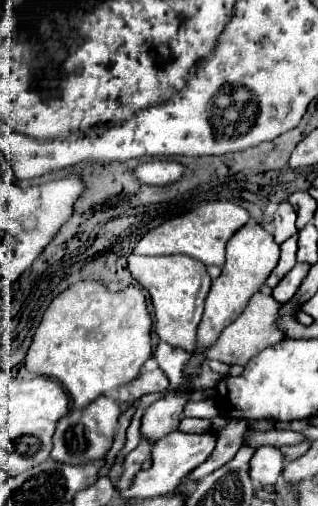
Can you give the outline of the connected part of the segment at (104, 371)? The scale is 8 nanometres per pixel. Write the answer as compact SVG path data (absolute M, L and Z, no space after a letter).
M81 281L57 295L43 313L43 319L33 335L33 343L27 351L25 367L35 375L45 375L61 381L71 395L73 405L77 409L83 409L99 395L119 389L139 375L143 363L151 357L151 327L153 319L149 315L141 289L127 287L123 291L111 293L97 281Z

